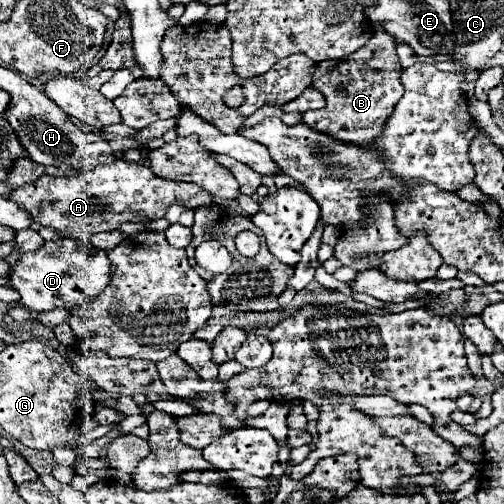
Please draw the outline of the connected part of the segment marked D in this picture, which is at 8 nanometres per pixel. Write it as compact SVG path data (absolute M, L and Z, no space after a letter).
M59 238L45 242L35 252L25 252L11 274L11 286L21 294L21 304L33 310L53 310L87 306L111 282L111 262L107 254L87 242Z

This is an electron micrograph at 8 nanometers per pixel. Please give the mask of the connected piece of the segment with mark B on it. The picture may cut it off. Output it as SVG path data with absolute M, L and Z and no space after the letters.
M373 34L369 40L369 46L363 46L361 50L353 52L347 60L341 62L321 62L315 68L313 76L313 88L325 94L327 106L323 110L309 110L303 114L303 122L331 138L337 138L339 142L355 144L361 148L373 146L375 138L383 134L387 118L393 114L395 104L403 96L403 84L401 84L401 64L393 50L393 38L385 34Z

